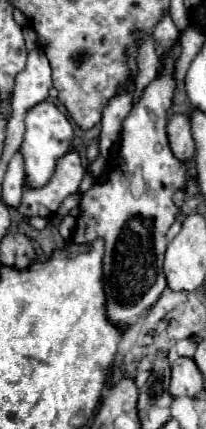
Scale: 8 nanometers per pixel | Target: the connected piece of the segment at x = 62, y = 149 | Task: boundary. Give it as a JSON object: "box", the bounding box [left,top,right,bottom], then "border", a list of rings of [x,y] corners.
{"box":[19,101,73,187],"border":[[[43,101],[35,105],[31,111],[27,111],[25,117],[25,137],[19,147],[19,151],[25,157],[25,181],[31,187],[41,187],[47,183],[47,179],[55,171],[55,163],[61,155],[65,155],[71,149],[73,143],[73,127],[69,119],[49,101]]]}

